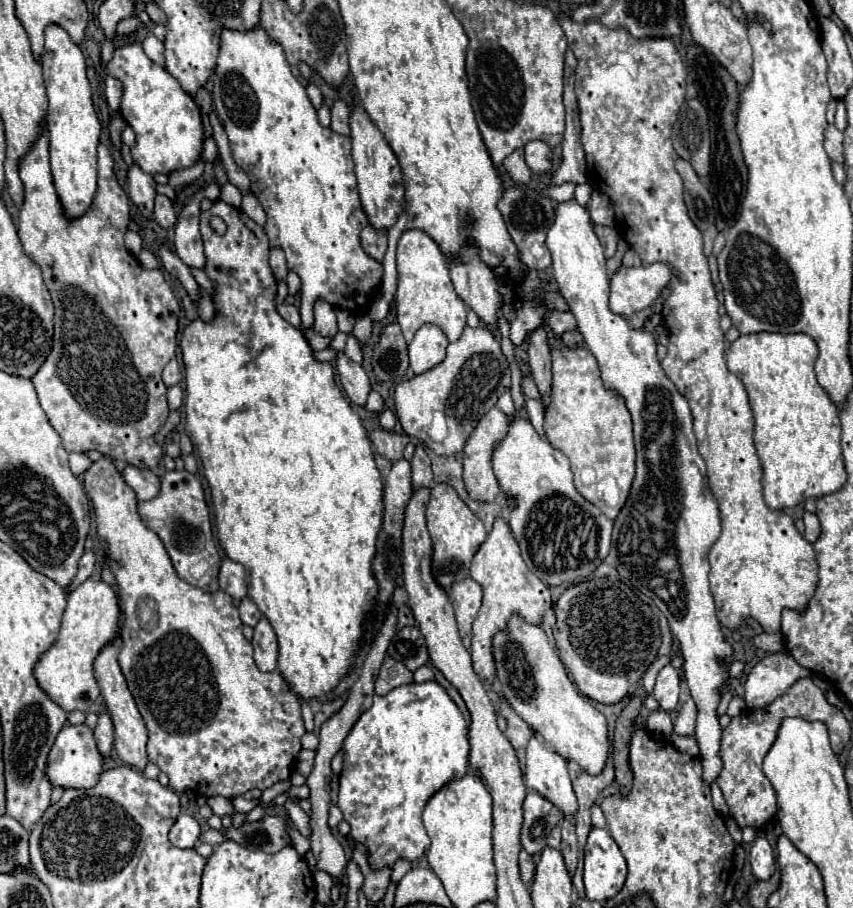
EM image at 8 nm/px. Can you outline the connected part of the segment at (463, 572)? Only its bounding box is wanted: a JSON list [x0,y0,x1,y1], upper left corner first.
[427,483,487,589]

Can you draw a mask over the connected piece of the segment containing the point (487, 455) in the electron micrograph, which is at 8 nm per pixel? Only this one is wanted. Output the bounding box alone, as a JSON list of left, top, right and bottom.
[463,407,509,503]

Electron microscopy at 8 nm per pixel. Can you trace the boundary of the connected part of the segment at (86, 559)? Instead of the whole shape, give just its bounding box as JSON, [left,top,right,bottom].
[69,551,95,589]

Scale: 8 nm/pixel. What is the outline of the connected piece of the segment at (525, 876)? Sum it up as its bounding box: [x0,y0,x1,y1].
[519,849,535,885]

